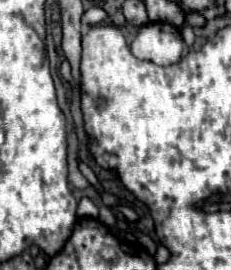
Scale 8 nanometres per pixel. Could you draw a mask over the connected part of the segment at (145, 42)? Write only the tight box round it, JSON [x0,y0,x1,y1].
[132,22,184,66]

